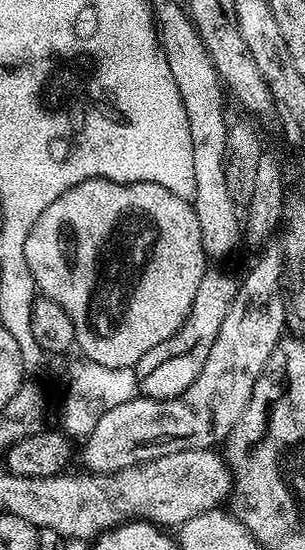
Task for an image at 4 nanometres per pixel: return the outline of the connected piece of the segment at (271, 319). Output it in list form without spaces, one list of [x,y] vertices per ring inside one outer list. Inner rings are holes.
[[[268,243],[258,256],[259,261],[248,270],[247,277],[238,281],[229,314],[221,322],[221,334],[217,334],[217,342],[209,349],[201,374],[173,398],[155,400],[139,394],[103,414],[83,442],[83,464],[88,473],[104,476],[177,451],[214,449],[240,427],[239,419],[255,392],[255,383],[266,370],[271,355],[276,355],[285,336],[283,328],[285,332],[289,324],[282,247]]]

